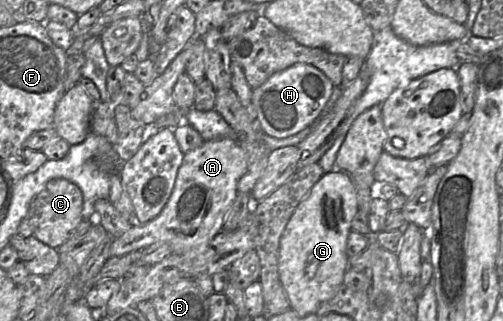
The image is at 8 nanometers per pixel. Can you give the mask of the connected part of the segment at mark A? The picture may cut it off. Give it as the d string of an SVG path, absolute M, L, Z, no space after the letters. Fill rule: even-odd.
M222 137L214 140L205 141L200 147L193 149L184 154L182 165L180 166L175 182L173 192L161 213L146 224L133 224L131 228L121 237L116 238L110 248L110 258L121 257L130 252L141 251L155 243L166 243L172 249L172 254L186 254L192 249L210 242L218 233L223 230L224 221L232 208L238 193L238 182L247 171L247 161L245 152L240 143L231 137Z

